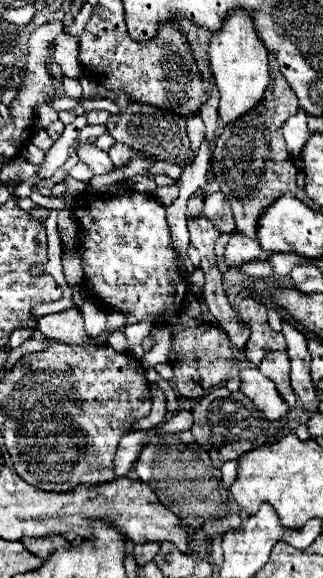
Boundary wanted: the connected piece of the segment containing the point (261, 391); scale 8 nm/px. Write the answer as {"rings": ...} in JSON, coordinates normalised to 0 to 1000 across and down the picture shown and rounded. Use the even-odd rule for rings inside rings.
{"rings":[[[752,637],[746,640],[746,678],[789,696],[789,702],[833,723],[864,727],[882,723],[895,713],[895,702],[870,692],[870,685],[851,675],[851,664],[814,651],[796,637]]]}

